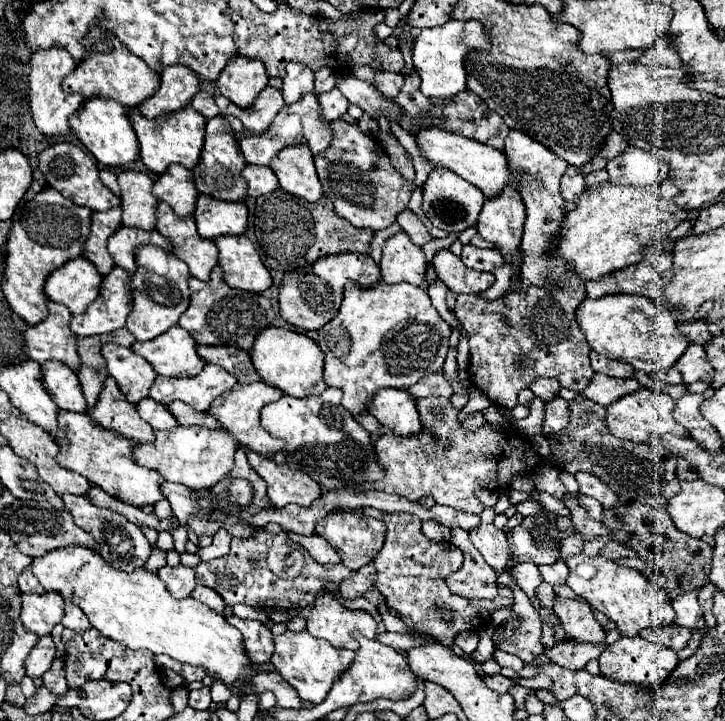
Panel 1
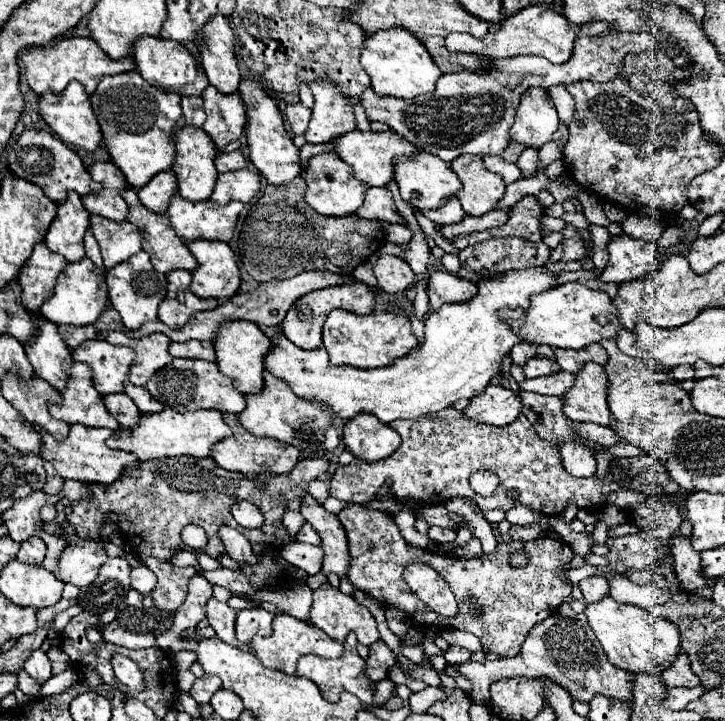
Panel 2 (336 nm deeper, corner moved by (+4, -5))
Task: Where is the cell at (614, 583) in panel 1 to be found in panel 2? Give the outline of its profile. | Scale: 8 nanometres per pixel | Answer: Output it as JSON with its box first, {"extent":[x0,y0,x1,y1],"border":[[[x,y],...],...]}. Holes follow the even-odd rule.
{"extent":[584,596,680,674],"border":[[[604,596],[598,602],[586,604],[584,614],[596,638],[600,640],[604,654],[616,668],[622,668],[634,674],[636,672],[662,674],[664,666],[668,666],[668,662],[672,662],[672,658],[676,658],[676,654],[680,652],[678,628],[664,618],[656,618],[648,614],[646,608],[640,608],[634,604],[622,604],[622,602],[616,602],[612,596]]]}

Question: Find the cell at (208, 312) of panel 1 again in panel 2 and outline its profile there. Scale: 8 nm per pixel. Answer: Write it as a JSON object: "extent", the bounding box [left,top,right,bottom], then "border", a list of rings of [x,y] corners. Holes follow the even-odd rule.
{"extent":[160,270,218,330],"border":[[[172,270],[168,272],[168,294],[164,298],[164,304],[160,304],[160,320],[174,328],[180,330],[192,314],[204,312],[204,310],[214,310],[218,306],[218,300],[204,300],[198,298],[190,290],[192,274],[184,270]]]}

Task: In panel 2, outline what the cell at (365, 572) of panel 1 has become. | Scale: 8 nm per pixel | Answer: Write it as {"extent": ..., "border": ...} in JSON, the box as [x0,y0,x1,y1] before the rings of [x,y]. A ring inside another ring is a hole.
{"extent":[300,494,350,578],"border":[[[310,494],[304,496],[300,512],[304,518],[314,526],[314,530],[322,538],[322,550],[324,550],[324,562],[322,562],[322,574],[330,576],[336,574],[338,578],[344,578],[350,568],[350,554],[348,554],[348,538],[346,530],[340,524],[340,520],[326,512],[324,506],[316,504]]]}

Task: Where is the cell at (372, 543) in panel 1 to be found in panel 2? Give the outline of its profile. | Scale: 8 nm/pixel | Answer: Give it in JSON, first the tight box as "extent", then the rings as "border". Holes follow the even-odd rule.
{"extent":[296,522,320,546],"border":[[[304,522],[304,524],[302,524],[302,528],[300,528],[298,534],[296,534],[296,540],[306,542],[306,544],[318,544],[318,546],[320,546],[320,538],[318,538],[318,534],[316,534],[316,530],[312,528],[310,522]]]}

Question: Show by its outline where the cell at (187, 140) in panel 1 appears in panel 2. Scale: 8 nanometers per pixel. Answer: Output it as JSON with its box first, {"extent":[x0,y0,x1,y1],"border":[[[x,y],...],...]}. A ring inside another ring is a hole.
{"extent":[92,70,184,188],"border":[[[136,70],[104,76],[92,94],[92,108],[102,126],[104,142],[114,164],[132,188],[142,188],[156,172],[170,170],[176,158],[172,134],[184,126],[180,94],[170,94],[148,86]]]}

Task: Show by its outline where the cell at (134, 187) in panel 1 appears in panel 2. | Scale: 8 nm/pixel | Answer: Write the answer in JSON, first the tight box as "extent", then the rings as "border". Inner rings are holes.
{"extent":[82,162,128,222],"border":[[[96,162],[88,168],[90,176],[102,184],[98,194],[88,194],[82,198],[90,214],[110,218],[114,222],[124,222],[128,216],[128,206],[122,198],[122,190],[128,188],[124,174],[112,162]]]}

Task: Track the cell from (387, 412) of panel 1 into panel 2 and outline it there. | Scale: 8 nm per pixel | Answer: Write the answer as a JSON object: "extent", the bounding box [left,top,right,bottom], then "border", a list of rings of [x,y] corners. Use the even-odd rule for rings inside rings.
{"extent":[344,414,400,462],"border":[[[358,414],[344,426],[344,444],[354,456],[376,462],[398,450],[400,434],[382,424],[374,414]]]}

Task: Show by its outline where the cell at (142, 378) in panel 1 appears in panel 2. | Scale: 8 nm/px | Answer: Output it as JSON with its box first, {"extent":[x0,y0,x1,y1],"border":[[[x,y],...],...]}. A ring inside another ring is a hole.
{"extent":[74,340,134,396],"border":[[[86,340],[74,352],[74,360],[86,362],[94,370],[96,390],[102,396],[124,392],[134,350],[128,346],[112,346],[106,340]]]}

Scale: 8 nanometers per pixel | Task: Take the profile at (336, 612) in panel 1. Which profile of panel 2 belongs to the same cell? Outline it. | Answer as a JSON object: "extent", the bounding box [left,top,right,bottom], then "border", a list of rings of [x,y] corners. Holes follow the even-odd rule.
{"extent":[310,584,380,646],"border":[[[322,584],[318,590],[314,590],[314,602],[312,602],[312,610],[310,610],[310,624],[318,626],[332,640],[338,640],[338,642],[344,642],[348,632],[356,632],[358,642],[366,644],[366,646],[380,640],[376,620],[370,614],[370,610],[366,606],[362,606],[360,602],[356,602],[352,596],[346,596],[338,588],[332,588],[330,584]]]}

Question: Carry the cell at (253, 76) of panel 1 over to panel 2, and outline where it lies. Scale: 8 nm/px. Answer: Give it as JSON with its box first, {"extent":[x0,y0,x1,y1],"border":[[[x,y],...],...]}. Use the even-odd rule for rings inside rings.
{"extent":[200,18,240,94],"border":[[[214,18],[204,26],[204,42],[200,42],[202,68],[214,88],[222,94],[236,94],[240,72],[234,54],[234,32],[228,18]]]}

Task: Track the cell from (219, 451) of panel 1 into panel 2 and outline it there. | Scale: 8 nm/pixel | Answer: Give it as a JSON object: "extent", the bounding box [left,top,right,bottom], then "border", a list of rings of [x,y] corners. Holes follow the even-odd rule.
{"extent":[38,426,140,484],"border":[[[72,426],[68,438],[56,440],[50,434],[44,434],[38,430],[44,442],[44,460],[52,462],[56,466],[56,472],[62,478],[74,478],[82,482],[100,482],[100,484],[110,484],[116,482],[128,466],[136,466],[140,460],[132,452],[122,452],[122,450],[112,450],[106,446],[106,440],[110,436],[128,436],[130,432],[126,428],[120,430],[110,430],[110,428],[88,428],[88,426]]]}

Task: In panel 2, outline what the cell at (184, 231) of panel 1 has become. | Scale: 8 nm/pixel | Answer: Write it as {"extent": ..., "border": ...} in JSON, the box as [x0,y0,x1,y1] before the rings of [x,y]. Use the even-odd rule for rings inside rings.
{"extent":[122,190,198,272],"border":[[[124,190],[122,192],[122,196],[124,196],[124,200],[128,202],[128,208],[130,208],[130,214],[128,214],[128,222],[132,222],[134,226],[138,226],[138,230],[144,234],[144,250],[148,250],[152,256],[152,264],[154,264],[154,268],[158,270],[158,272],[172,272],[172,270],[188,270],[188,272],[192,272],[196,266],[198,266],[198,262],[196,262],[196,258],[190,254],[190,250],[188,250],[188,246],[186,246],[186,242],[176,234],[176,230],[170,226],[170,220],[168,220],[168,216],[166,214],[154,214],[154,212],[150,212],[150,210],[146,210],[142,204],[140,204],[140,200],[138,200],[138,196],[136,196],[136,192],[134,190]]]}

